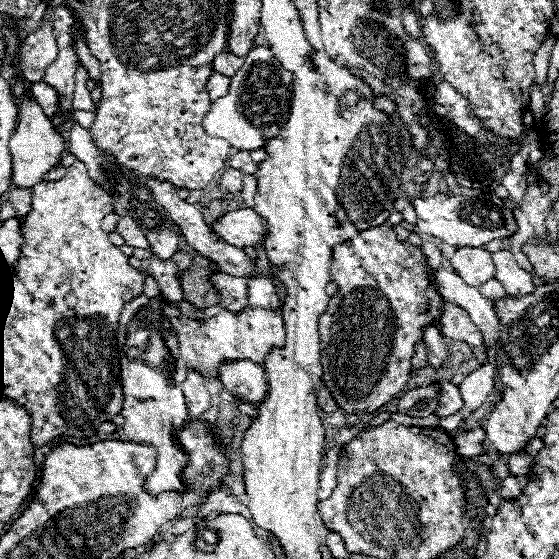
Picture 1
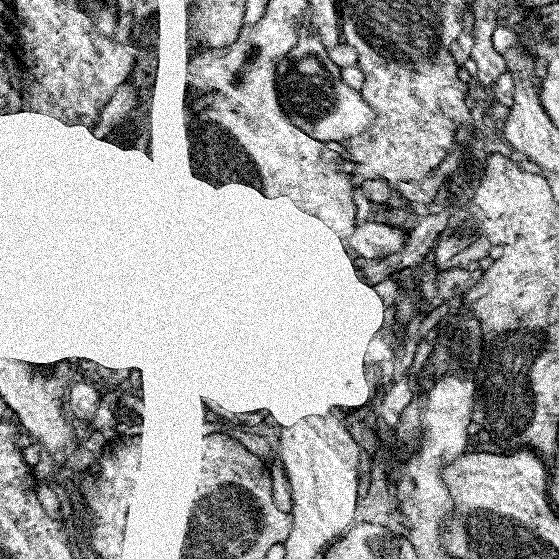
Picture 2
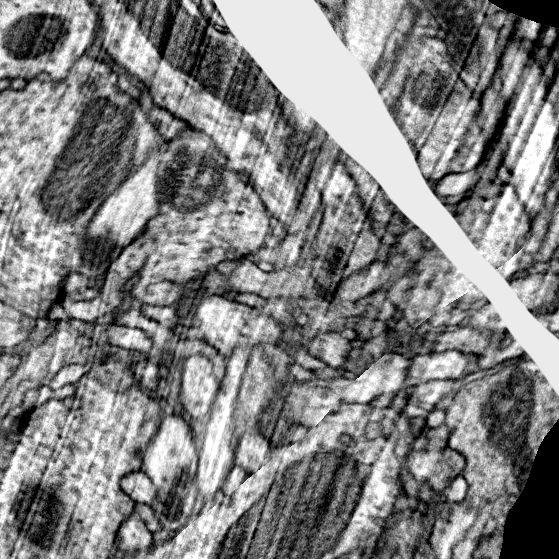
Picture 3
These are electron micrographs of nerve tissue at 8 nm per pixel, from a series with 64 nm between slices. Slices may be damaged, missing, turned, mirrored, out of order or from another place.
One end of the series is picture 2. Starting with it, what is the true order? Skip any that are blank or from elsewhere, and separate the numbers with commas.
2, 1, 3

